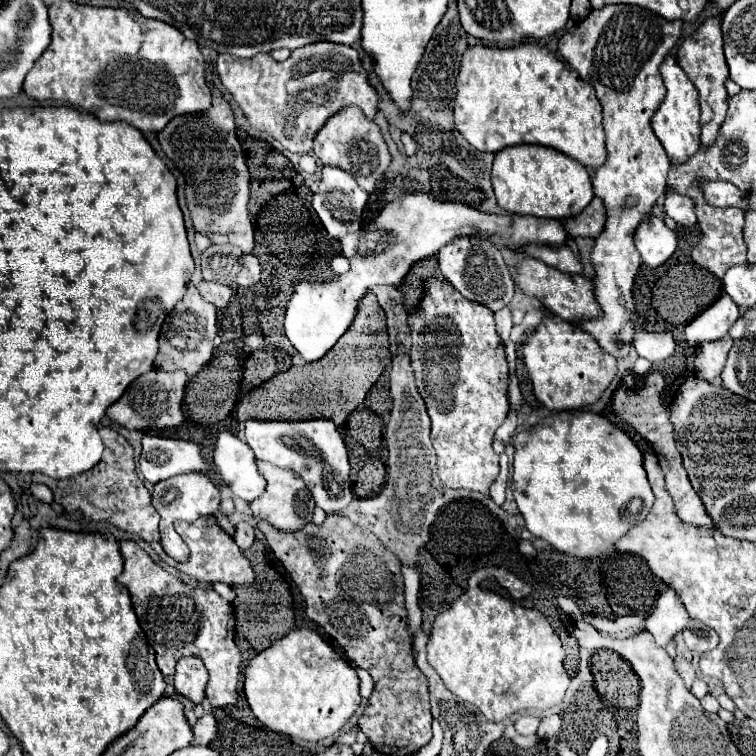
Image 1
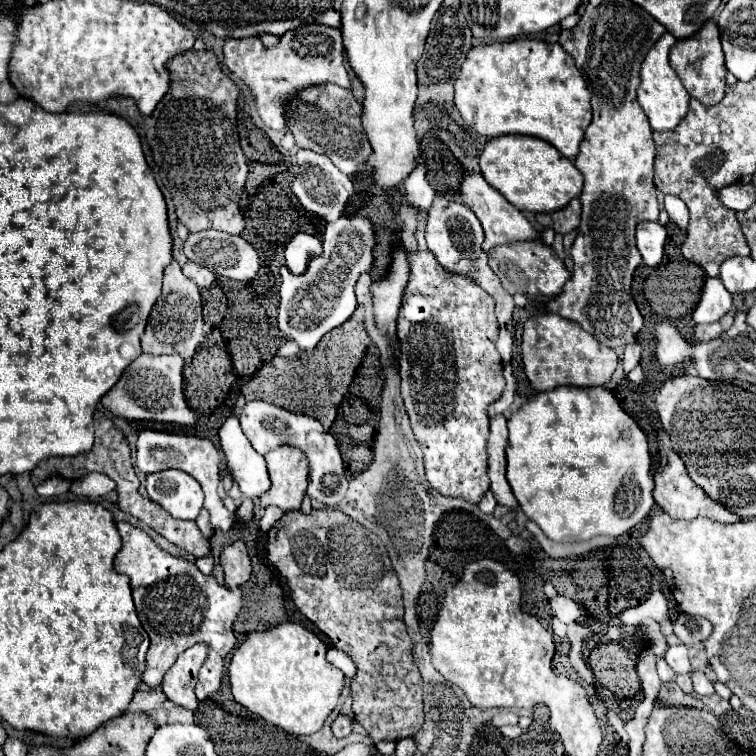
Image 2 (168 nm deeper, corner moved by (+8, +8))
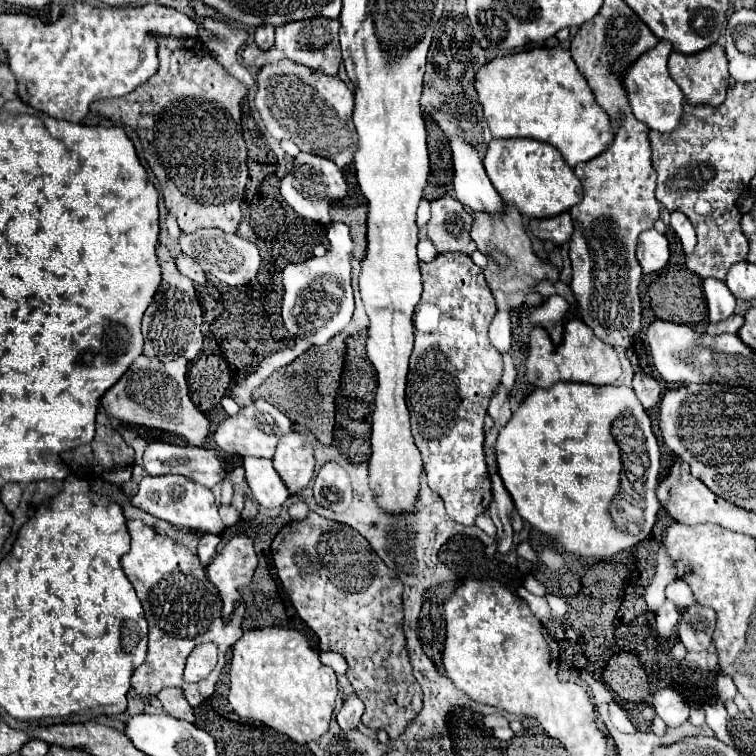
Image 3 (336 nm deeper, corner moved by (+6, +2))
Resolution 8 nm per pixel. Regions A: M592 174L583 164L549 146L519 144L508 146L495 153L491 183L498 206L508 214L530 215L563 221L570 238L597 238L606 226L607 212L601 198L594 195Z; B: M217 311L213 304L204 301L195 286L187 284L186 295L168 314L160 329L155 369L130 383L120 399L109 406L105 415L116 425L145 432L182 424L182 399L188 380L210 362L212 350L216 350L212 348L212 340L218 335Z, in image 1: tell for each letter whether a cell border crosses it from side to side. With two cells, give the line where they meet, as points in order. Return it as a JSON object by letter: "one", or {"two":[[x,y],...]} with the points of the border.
{"A":{"two":[[595,196],[581,212],[570,215],[562,220]]},"B":{"two":[[155,369],[164,371],[180,369],[188,378]]}}

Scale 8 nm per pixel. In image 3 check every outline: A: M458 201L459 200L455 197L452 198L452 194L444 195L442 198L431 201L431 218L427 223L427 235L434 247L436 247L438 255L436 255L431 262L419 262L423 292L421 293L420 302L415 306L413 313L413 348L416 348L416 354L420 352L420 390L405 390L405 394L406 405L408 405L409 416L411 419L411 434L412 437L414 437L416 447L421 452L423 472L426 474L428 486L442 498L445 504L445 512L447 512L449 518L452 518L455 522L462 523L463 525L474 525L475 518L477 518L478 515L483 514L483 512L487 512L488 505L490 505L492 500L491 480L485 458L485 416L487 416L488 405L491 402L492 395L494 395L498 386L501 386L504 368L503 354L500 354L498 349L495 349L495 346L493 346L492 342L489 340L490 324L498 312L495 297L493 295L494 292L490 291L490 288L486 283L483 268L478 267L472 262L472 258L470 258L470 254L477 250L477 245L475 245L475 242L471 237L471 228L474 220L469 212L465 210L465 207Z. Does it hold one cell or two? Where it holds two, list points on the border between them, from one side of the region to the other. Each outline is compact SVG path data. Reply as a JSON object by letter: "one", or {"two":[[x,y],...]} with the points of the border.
{"A":{"two":[[438,254],[461,252],[469,255]]}}

